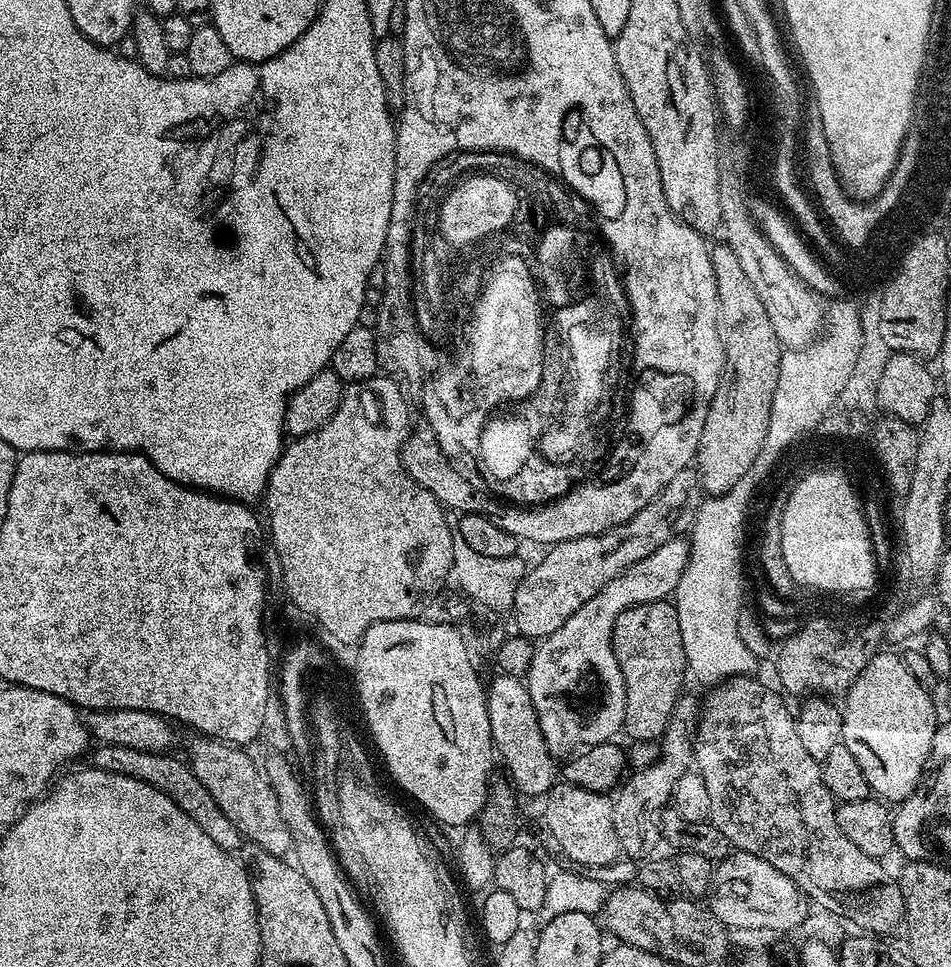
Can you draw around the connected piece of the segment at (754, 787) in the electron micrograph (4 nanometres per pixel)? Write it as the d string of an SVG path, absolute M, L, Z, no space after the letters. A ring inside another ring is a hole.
M738 676L734 680L715 685L709 691L712 693L706 698L703 697L702 700L700 720L696 724L694 737L694 768L700 773L702 782L706 782L706 791L710 793L710 822L718 830L722 830L722 834L726 834L726 838L730 838L733 849L758 854L758 858L770 862L770 866L774 866L774 870L782 870L782 874L786 874L786 878L793 880L808 895L809 901L815 907L817 904L818 907L825 908L828 912L841 912L846 919L853 920L860 927L858 929L869 928L867 931L872 934L894 931L896 927L901 927L904 918L904 899L900 893L899 883L894 879L893 873L891 876L880 865L883 863L877 857L862 854L862 850L858 850L858 846L854 846L854 842L850 842L850 838L846 838L846 834L842 834L842 826L838 826L836 817L837 801L833 800L830 790L826 790L826 782L822 782L821 761L810 758L810 753L802 746L802 738L798 738L793 709L788 709L786 702L788 700L776 688L777 693L756 679L752 676Z

